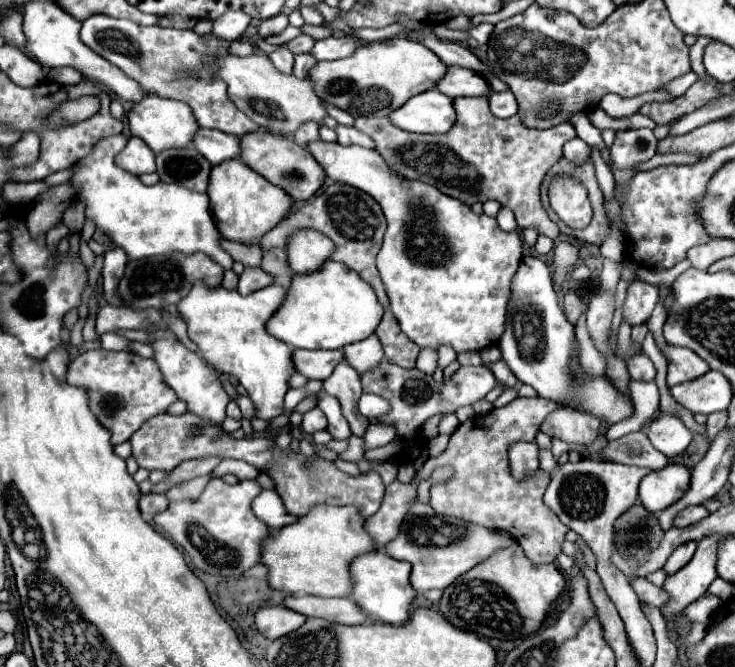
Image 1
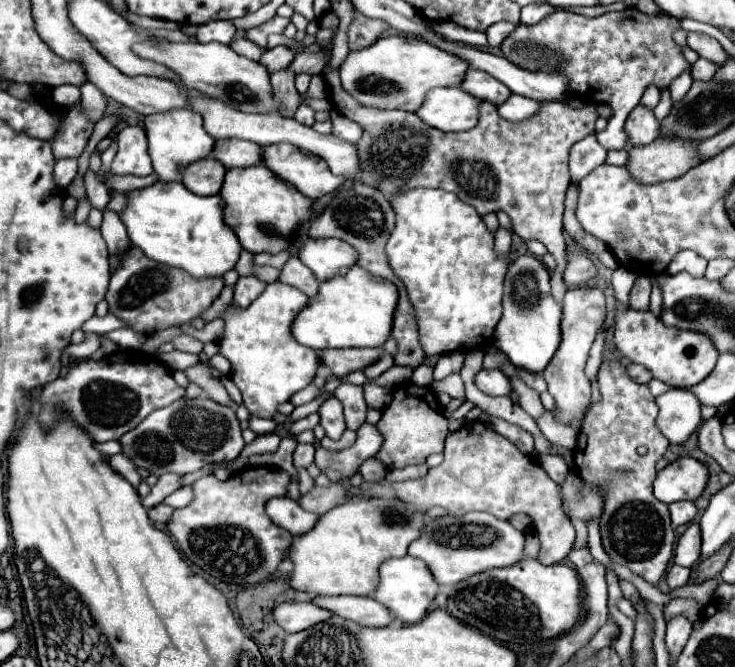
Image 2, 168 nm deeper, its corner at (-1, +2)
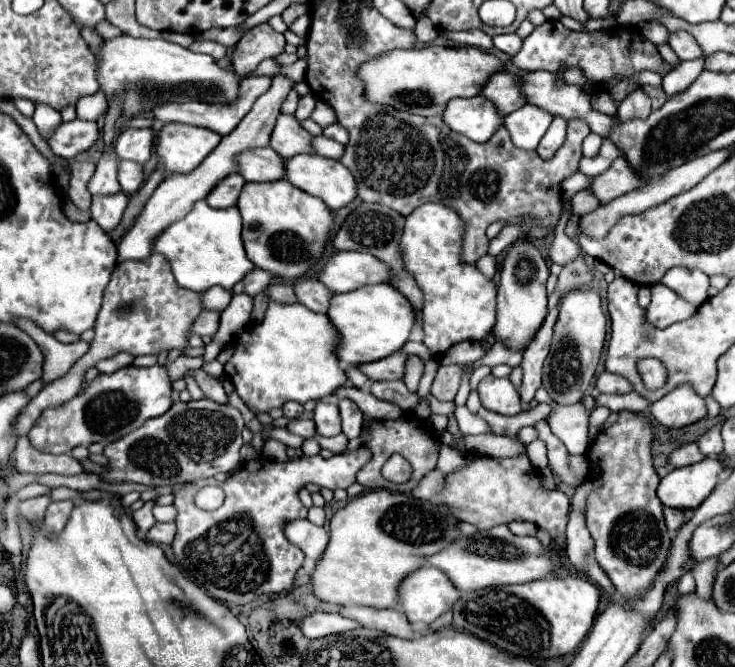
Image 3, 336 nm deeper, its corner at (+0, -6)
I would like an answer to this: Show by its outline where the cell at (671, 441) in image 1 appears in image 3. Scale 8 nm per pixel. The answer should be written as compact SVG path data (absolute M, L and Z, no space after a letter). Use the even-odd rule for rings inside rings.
M680 385L660 401L652 403L654 419L668 429L684 429L706 417L706 403L690 385Z

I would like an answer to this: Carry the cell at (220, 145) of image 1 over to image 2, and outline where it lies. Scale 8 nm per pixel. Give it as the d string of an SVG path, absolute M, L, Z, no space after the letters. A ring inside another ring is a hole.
M217 139L213 149L215 159L219 159L227 169L233 167L253 167L263 161L261 145L243 139Z

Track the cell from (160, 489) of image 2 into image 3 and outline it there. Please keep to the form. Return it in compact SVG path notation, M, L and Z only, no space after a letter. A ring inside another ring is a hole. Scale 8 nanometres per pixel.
M152 499L152 501L146 501L142 509L138 509L138 511L132 513L132 519L134 519L140 535L146 535L146 531L156 523L156 521L154 521L154 515L152 515L152 507L154 507L154 505L156 505L154 499Z

